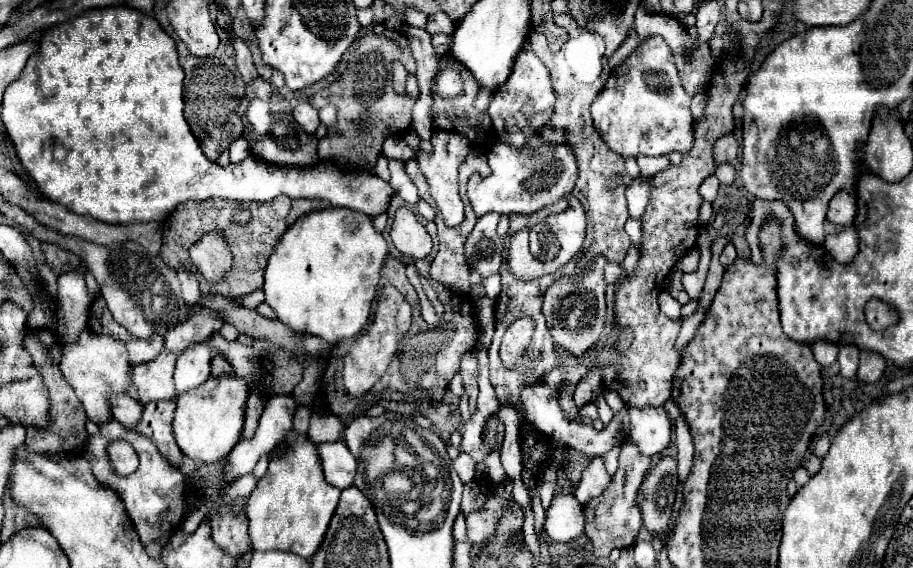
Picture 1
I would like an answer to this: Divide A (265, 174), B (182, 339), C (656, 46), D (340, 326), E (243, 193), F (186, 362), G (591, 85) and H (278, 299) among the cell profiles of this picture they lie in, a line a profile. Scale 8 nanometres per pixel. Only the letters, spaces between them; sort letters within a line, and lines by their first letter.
A E
B
C
D H
F
G

